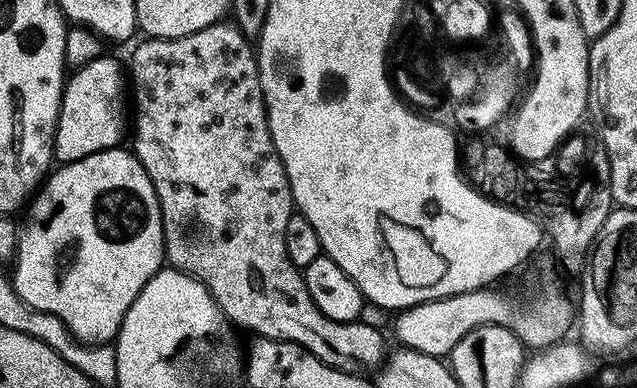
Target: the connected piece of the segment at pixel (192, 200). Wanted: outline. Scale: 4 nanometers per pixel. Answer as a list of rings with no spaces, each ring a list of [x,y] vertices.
[[[222,20],[203,28],[199,32],[191,32],[182,38],[150,38],[146,37],[133,50],[133,55],[127,62],[127,74],[131,79],[131,102],[137,105],[137,135],[133,138],[132,153],[137,155],[143,164],[147,176],[151,176],[151,184],[157,193],[163,232],[165,233],[165,257],[168,265],[174,270],[182,270],[192,278],[198,278],[204,286],[209,287],[209,294],[217,302],[217,306],[225,313],[226,318],[234,327],[242,326],[250,330],[250,335],[263,338],[274,338],[284,342],[299,344],[307,352],[311,352],[323,364],[336,370],[350,372],[376,371],[381,363],[386,361],[385,338],[373,326],[368,326],[365,320],[355,322],[340,322],[327,320],[319,308],[315,308],[315,300],[311,300],[311,292],[307,292],[305,275],[295,264],[291,264],[291,256],[287,256],[287,220],[295,212],[291,184],[287,180],[287,172],[277,155],[275,144],[269,131],[269,117],[265,111],[265,97],[261,91],[261,73],[257,67],[257,55],[250,41],[241,34],[238,26],[232,21]]]

